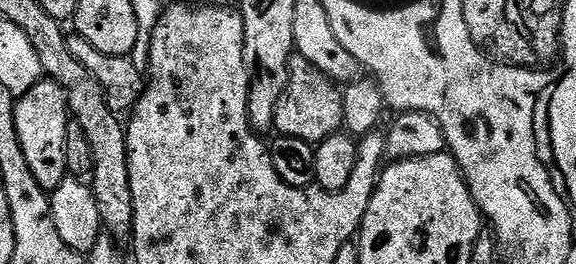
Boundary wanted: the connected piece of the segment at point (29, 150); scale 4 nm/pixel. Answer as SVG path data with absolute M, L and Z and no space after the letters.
M43 79L36 83L24 96L17 98L16 135L20 135L20 147L24 147L24 159L32 167L32 175L40 187L48 191L60 187L68 175L66 167L66 128L72 120L66 107L66 92L55 81Z

